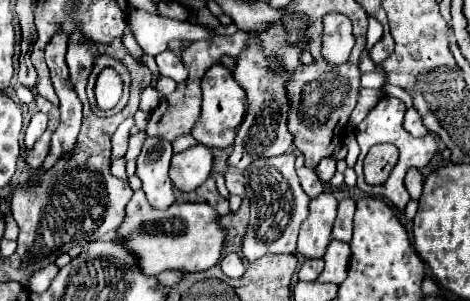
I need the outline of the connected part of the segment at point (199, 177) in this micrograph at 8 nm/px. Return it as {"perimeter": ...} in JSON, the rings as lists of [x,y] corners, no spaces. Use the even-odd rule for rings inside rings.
{"perimeter":[[[195,145],[173,155],[169,177],[179,191],[189,193],[207,181],[211,173],[211,163],[211,149],[205,145]]]}

